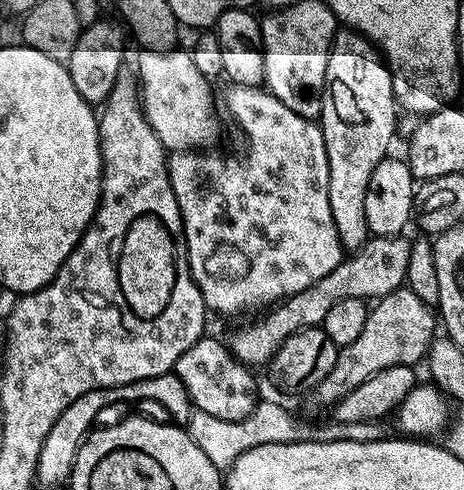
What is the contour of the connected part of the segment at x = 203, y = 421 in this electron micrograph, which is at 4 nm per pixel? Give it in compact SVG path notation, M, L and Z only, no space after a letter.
M259 400L255 409L246 418L238 422L226 421L213 417L210 413L195 410L187 424L187 431L195 444L198 445L212 464L221 469L226 469L241 456L246 450L256 448L262 444L290 444L290 443L316 443L329 444L330 441L354 441L355 443L369 443L375 439L385 438L385 424L377 421L350 421L337 423L329 421L322 425L314 425L306 421L296 421L276 401Z

